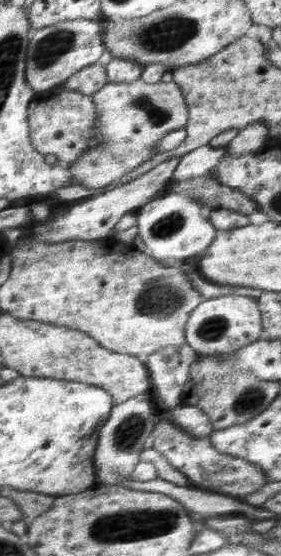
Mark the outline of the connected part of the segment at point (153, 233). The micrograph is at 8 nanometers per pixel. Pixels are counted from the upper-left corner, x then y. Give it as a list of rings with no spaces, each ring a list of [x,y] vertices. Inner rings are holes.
[[[162,195],[137,211],[137,234],[145,243],[147,252],[155,259],[187,259],[214,243],[213,225],[201,217],[201,204],[191,195]]]

